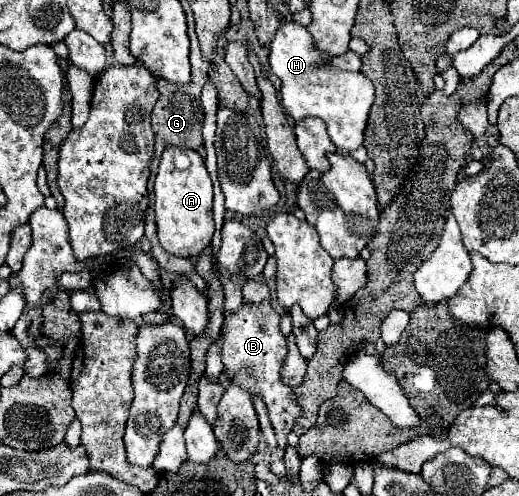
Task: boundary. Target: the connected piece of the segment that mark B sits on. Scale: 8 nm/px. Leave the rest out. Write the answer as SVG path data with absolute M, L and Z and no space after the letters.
M266 299L262 303L242 303L236 311L224 313L224 323L220 331L220 355L224 373L230 383L244 387L252 397L258 395L270 415L278 445L286 447L286 435L292 431L296 419L300 417L300 403L296 395L292 395L292 387L282 381L282 367L288 355L288 339L278 329L280 315L272 309L272 303Z

